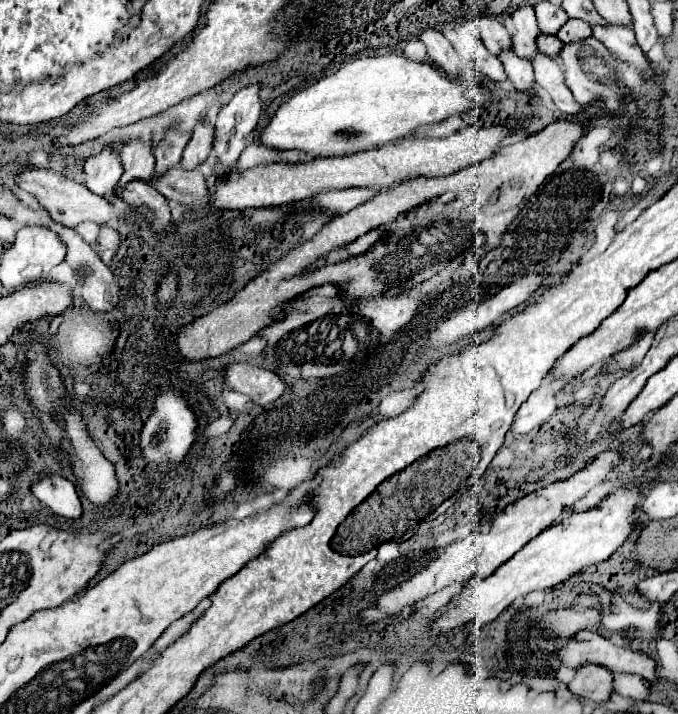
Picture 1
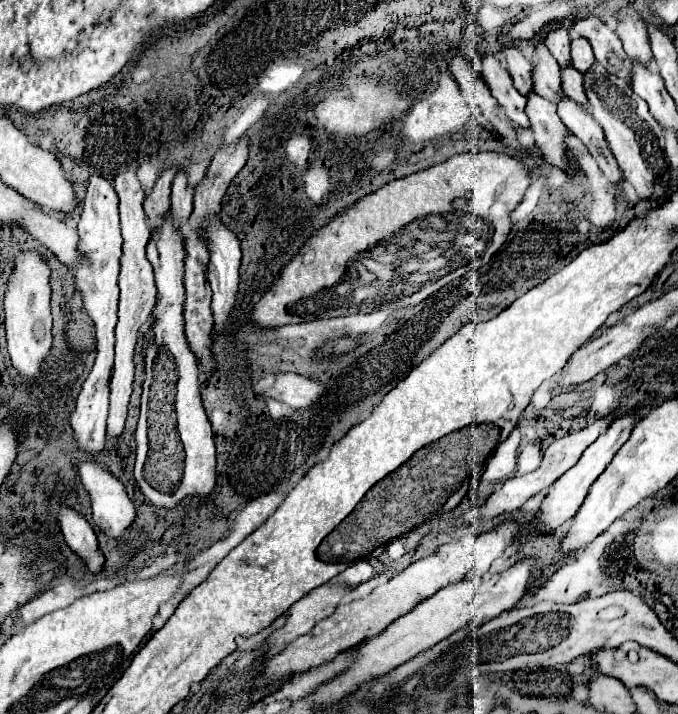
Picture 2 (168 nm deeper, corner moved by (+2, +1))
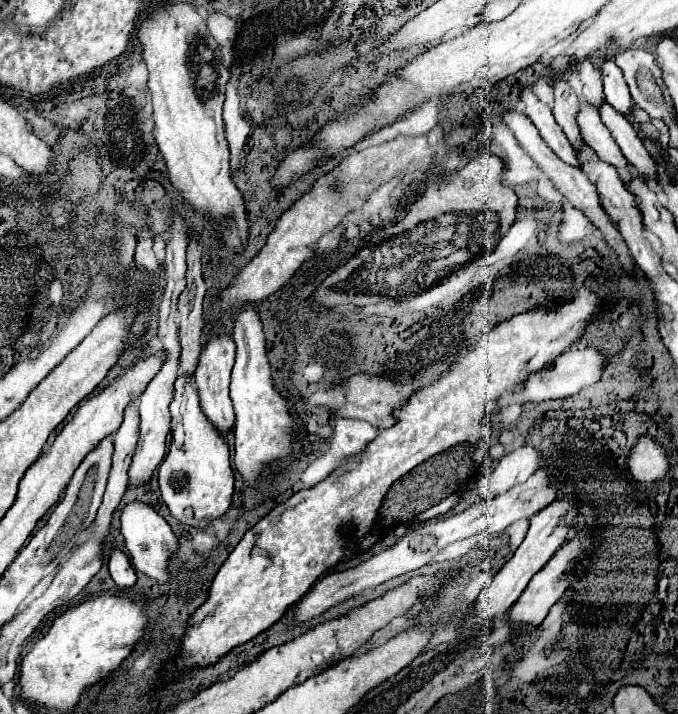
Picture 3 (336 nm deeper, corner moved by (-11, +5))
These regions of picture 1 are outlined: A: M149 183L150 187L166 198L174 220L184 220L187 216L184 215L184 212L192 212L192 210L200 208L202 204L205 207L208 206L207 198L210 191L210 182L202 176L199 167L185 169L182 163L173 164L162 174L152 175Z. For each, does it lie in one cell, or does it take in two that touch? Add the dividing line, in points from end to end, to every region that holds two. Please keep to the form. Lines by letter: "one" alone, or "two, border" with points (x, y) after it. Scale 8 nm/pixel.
A: one

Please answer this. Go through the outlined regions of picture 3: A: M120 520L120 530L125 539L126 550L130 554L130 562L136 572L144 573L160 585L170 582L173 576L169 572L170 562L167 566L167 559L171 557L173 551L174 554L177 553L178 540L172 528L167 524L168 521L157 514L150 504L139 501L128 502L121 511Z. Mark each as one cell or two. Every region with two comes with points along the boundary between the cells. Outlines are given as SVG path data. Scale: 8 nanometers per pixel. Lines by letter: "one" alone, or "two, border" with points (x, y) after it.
A: one

